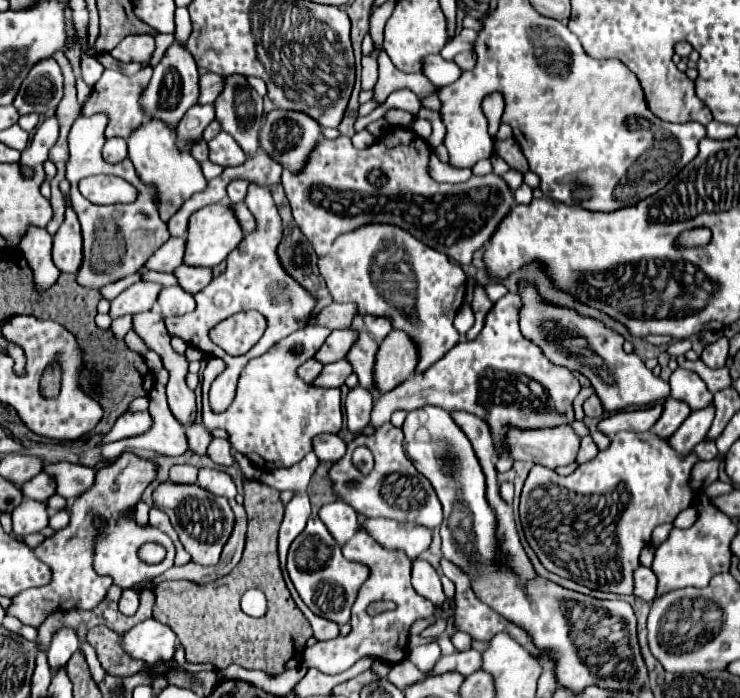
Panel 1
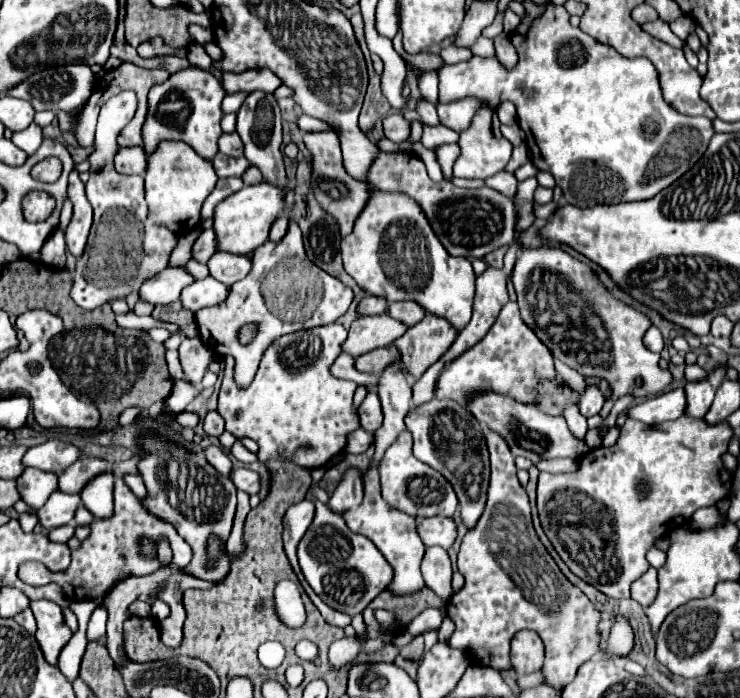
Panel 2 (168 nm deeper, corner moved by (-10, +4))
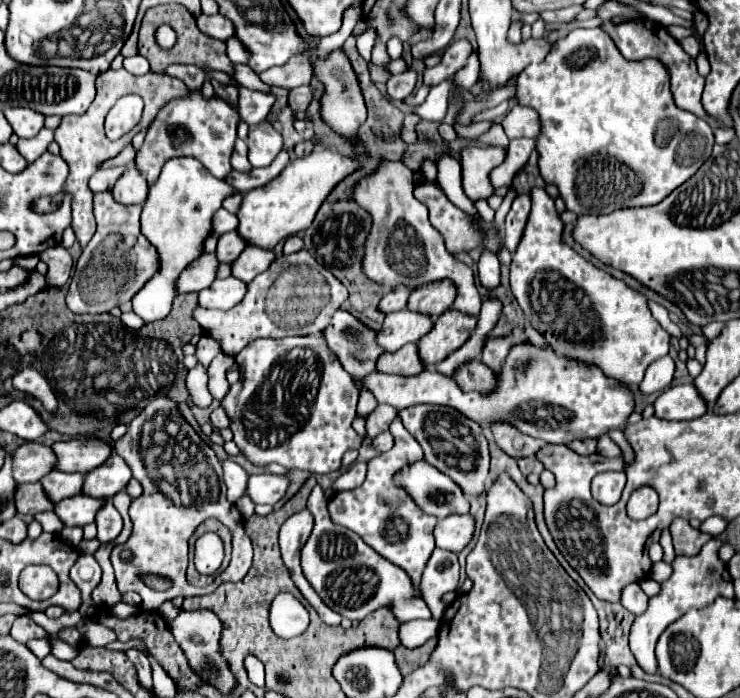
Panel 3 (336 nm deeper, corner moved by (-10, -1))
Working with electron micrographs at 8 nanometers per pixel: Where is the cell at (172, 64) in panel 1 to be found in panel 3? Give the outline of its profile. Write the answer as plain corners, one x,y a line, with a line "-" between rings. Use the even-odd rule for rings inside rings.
188,91
184,97
178,97
176,101
170,101
164,109
160,109
156,119
148,125
144,145
136,155
136,167
146,177
148,185
152,185
158,179
162,165
170,157
192,155
214,177
224,179
226,173
232,169
230,153
236,141
238,121
240,121
238,111
218,95
212,95
210,99
206,99
202,91

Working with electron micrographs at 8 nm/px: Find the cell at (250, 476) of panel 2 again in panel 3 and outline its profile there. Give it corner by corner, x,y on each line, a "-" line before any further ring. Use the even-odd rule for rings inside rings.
258,473
250,475
246,495
254,503
264,503
264,505
274,505
286,491
288,479
282,475
270,475
270,473

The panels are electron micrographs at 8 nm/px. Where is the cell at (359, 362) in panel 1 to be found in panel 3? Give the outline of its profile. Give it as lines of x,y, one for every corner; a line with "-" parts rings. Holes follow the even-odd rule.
396,417
390,425
390,433
394,437
394,447
386,453
380,453
368,463
368,475
362,487
336,493
328,501
328,511
334,523
344,525
358,533
376,553
380,553
390,563
402,567
414,589
420,587
420,577
424,571
424,565
428,563
432,549
434,549
434,537
432,529
436,525
436,517
422,513
414,501
392,483
392,475
400,471
404,465
420,461
422,459
422,447
418,441
404,429
400,417

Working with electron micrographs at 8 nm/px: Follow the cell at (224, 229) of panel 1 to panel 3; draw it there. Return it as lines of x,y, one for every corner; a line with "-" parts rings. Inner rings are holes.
312,151
306,157
292,159
286,169
272,179
268,185
252,189
244,193
242,205
236,213
240,237
246,245
260,245
262,249
274,249
280,241
290,235
296,235
310,227
316,211
320,209
326,195
334,189
338,181
358,169
358,161
350,157
342,157
332,151

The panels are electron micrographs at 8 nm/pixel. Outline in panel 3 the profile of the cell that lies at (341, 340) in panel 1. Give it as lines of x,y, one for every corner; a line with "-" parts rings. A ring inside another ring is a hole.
398,311
388,313
380,331
376,333
376,343
386,351
396,351
406,343
416,343
422,335
432,329
432,319
422,313

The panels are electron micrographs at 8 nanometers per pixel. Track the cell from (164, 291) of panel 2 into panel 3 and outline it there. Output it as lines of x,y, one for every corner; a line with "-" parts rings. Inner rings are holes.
214,253
200,255
196,261
188,263
184,273
176,279
176,293
198,293
206,289
216,279
216,267
218,261

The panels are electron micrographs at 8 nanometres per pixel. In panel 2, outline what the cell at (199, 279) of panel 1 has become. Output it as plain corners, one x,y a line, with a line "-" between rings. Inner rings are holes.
216,252
216,256
208,260
208,268
210,268
210,276
232,286
252,270
252,260
246,254

